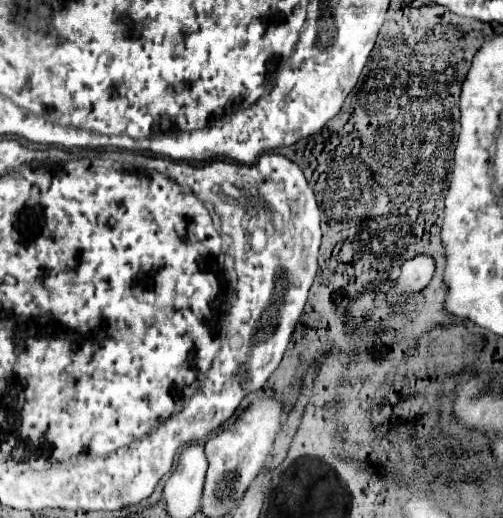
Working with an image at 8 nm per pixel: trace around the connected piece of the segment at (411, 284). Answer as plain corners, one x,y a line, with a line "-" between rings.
416,255
416,257
408,259
402,265
400,277
394,281
392,289
388,291
390,301
402,301
412,293
422,291
430,283
434,269
436,269
436,261
430,255

